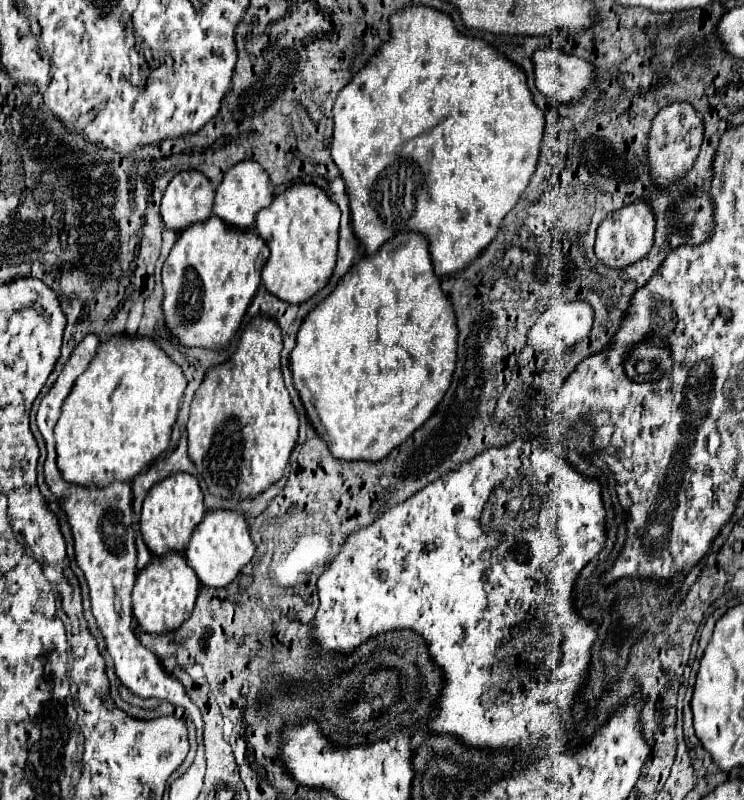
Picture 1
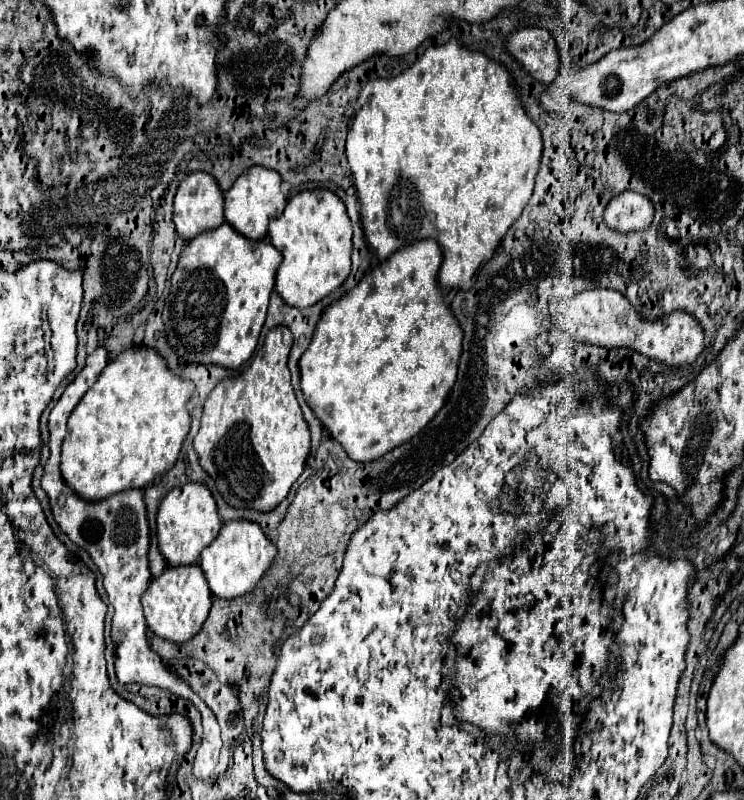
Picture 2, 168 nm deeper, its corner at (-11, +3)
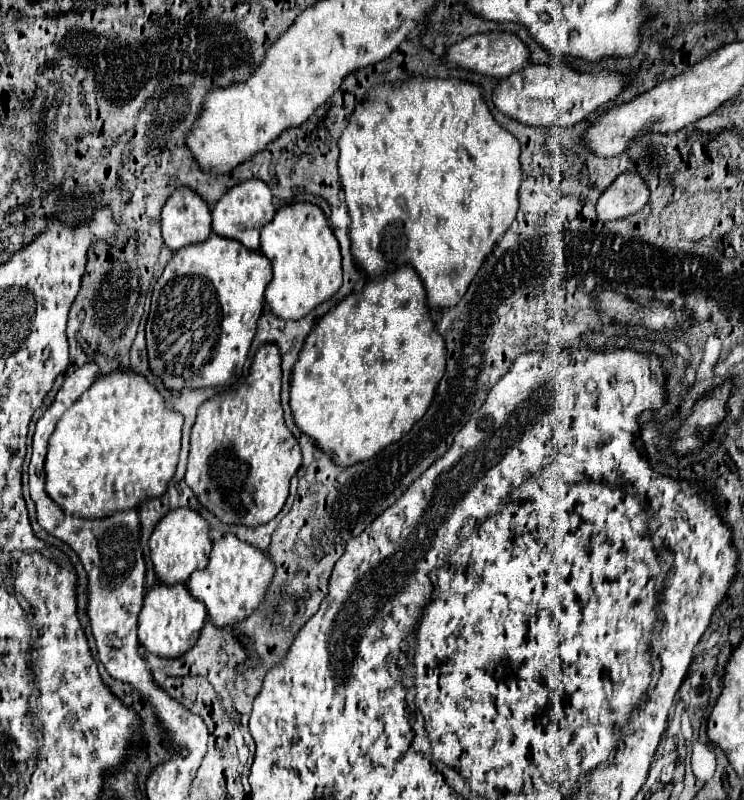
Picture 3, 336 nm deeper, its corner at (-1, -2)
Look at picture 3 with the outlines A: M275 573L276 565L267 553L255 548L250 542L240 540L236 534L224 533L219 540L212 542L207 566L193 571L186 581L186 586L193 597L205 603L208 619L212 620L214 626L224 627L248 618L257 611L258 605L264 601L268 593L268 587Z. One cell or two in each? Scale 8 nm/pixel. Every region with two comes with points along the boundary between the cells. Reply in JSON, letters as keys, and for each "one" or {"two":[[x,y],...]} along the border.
{"A":"one"}

